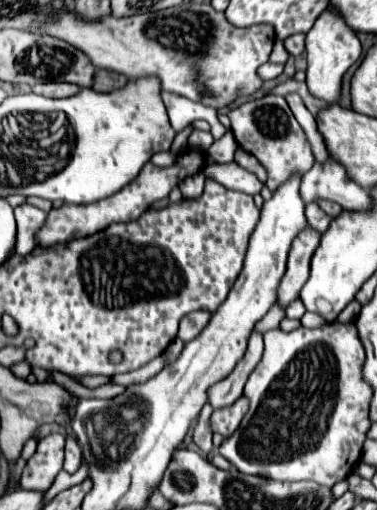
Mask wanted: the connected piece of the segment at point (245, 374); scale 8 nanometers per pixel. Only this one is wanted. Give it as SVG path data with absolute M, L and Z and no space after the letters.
M252 331L244 357L236 363L236 367L234 367L232 373L230 373L224 381L220 381L220 383L216 383L214 387L210 387L208 401L212 403L214 409L232 405L232 403L242 395L244 383L246 383L246 379L248 379L254 367L258 365L260 357L262 357L262 351L264 351L262 333Z

